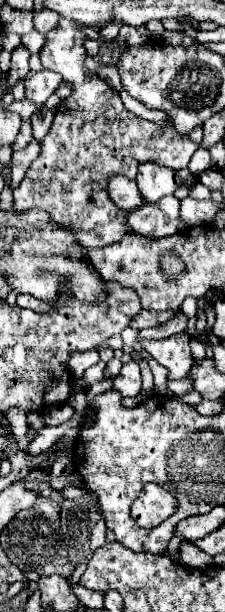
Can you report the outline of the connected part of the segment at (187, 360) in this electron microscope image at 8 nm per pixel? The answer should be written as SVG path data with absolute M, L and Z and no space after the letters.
M180 332L166 340L144 342L142 348L148 350L168 370L168 380L180 380L190 372L194 364L190 342L192 342L190 334Z

